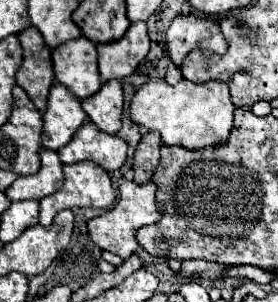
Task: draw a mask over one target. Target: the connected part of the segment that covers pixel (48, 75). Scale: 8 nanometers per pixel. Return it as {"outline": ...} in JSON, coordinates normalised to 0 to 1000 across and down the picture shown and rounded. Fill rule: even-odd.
{"outline":[[[94,93],[65,113],[86,159],[86,205],[58,238],[58,272],[94,298],[122,351],[158,371],[173,338],[173,305],[194,278],[194,225],[180,192],[180,159],[165,152],[137,93]]]}

